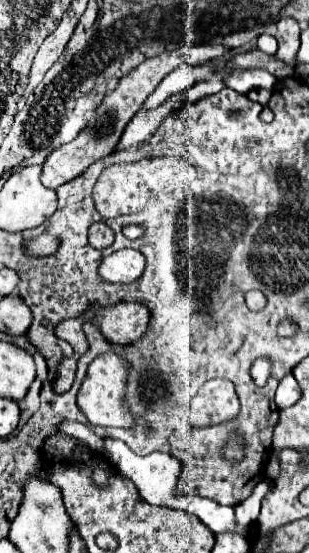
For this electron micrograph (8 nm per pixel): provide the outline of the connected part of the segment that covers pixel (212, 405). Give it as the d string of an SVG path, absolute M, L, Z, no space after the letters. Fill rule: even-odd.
M227 379L207 381L189 405L189 423L193 427L219 425L239 415L239 397Z

